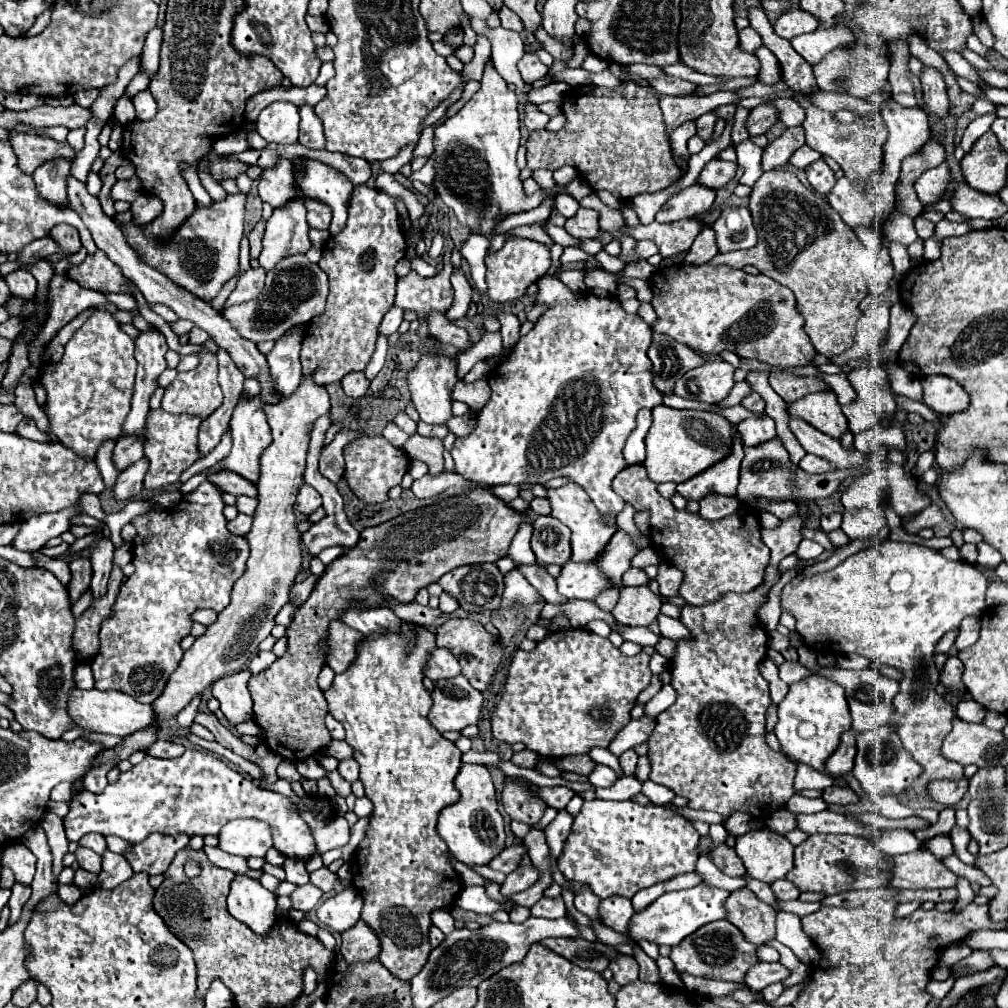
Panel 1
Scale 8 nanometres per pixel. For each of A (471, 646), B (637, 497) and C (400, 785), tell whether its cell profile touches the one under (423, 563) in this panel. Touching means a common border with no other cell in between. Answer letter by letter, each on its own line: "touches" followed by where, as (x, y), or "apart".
A: apart
B: apart
C: touches (325, 701)

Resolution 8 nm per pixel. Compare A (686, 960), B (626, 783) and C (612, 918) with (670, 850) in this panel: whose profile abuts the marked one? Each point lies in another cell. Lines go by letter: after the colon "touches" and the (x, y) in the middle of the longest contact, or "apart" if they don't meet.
A: apart
B: touches (613, 800)
C: touches (616, 895)

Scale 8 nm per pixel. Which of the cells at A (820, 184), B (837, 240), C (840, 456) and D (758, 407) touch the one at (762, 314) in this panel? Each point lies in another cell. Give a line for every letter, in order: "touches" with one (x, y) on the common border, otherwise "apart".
A: apart
B: touches (796, 306)
C: apart
D: apart

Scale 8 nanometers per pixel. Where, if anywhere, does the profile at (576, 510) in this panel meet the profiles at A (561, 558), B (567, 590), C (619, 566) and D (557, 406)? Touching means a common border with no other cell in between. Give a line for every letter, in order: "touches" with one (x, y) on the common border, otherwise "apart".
A: touches (566, 528)
B: touches (582, 562)
C: touches (606, 544)
D: touches (590, 498)

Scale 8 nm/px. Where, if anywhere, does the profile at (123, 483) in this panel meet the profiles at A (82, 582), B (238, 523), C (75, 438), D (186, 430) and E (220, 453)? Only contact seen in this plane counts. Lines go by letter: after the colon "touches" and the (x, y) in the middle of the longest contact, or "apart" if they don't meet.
A: apart
B: apart
C: apart
D: touches (145, 472)
E: apart

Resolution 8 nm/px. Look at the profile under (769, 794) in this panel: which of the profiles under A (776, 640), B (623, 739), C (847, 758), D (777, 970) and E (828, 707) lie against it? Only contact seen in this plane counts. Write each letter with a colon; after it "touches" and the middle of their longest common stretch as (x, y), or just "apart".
A: touches (767, 639)
B: touches (653, 729)
C: apart
D: apart
E: touches (788, 759)

